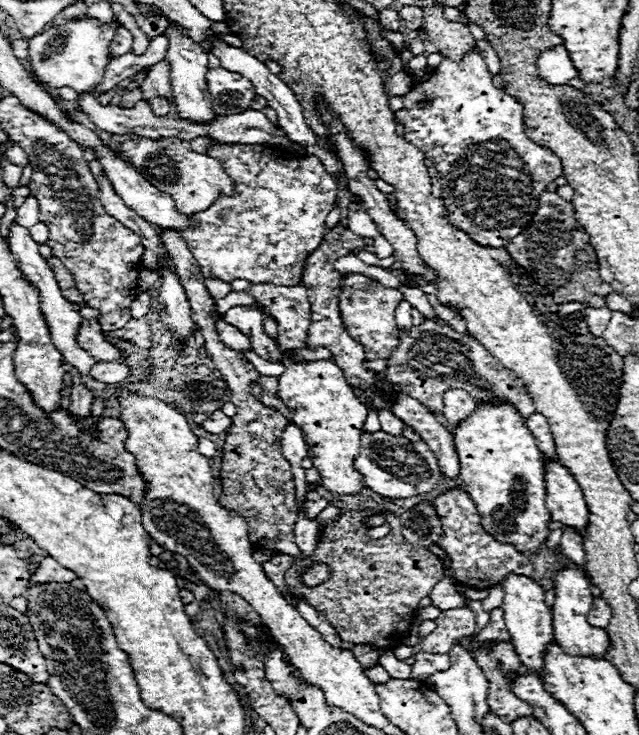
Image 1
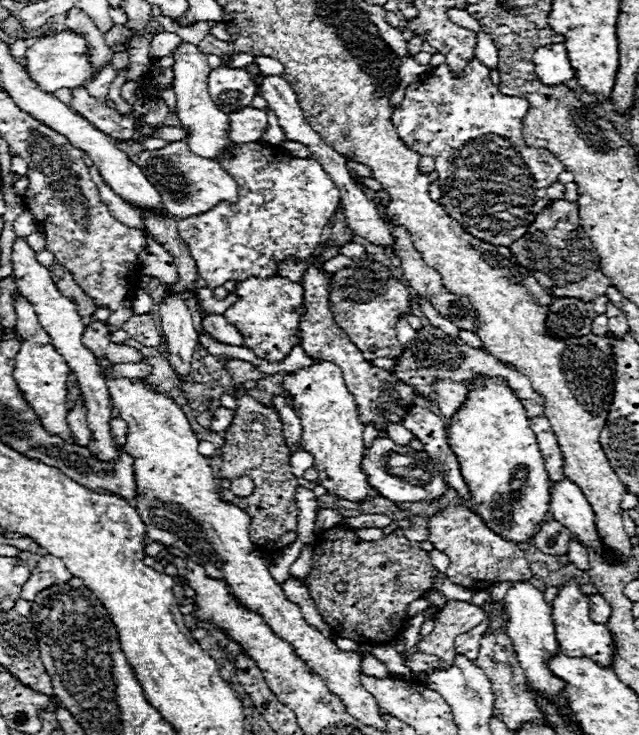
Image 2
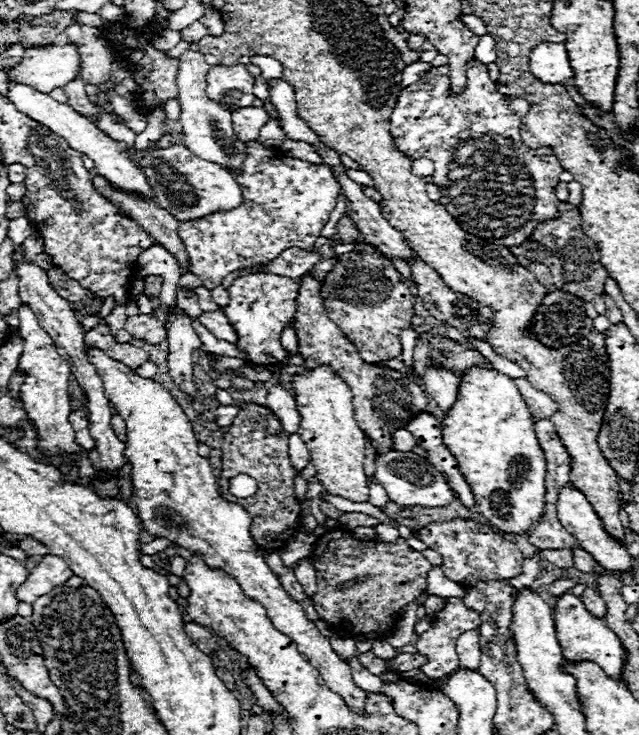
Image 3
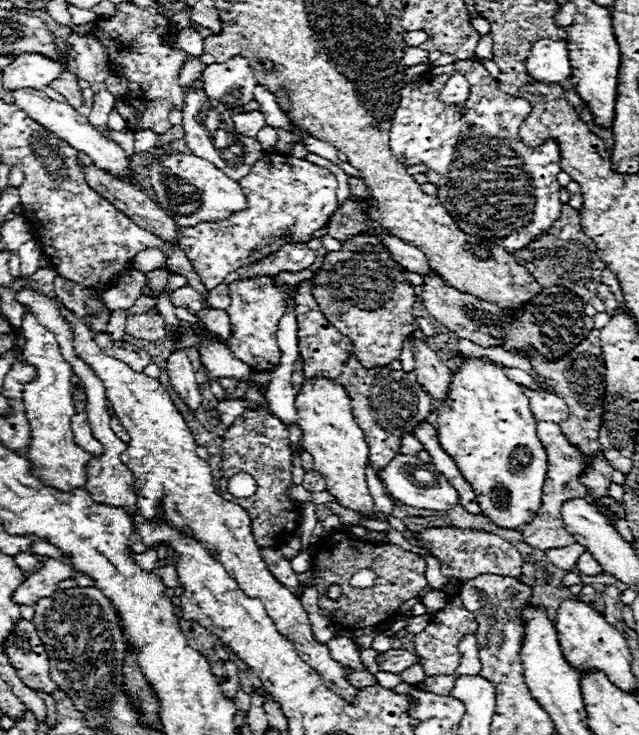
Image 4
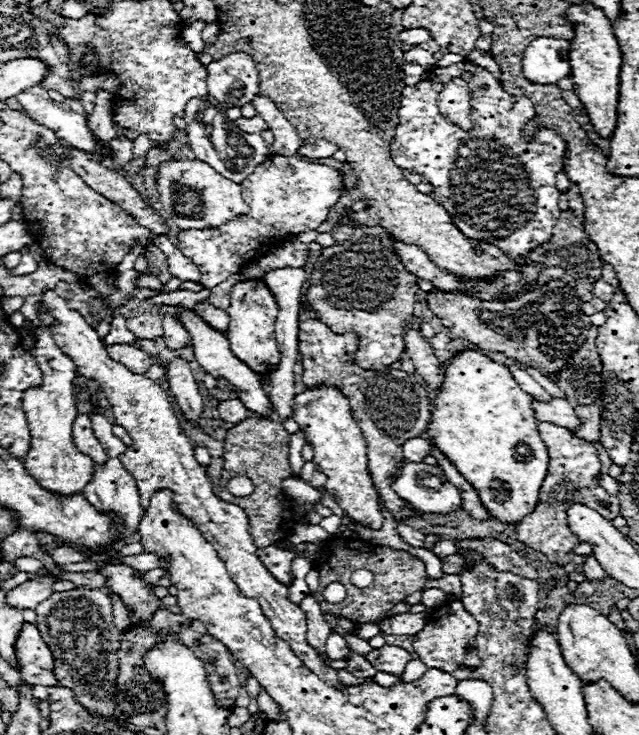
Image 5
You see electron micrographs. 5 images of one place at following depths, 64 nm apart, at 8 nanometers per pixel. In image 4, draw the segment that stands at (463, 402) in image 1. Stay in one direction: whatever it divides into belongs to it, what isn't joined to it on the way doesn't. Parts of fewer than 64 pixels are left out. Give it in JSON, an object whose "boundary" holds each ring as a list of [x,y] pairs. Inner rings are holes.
{"boundary":[[[414,338],[414,364],[416,364],[416,380],[426,388],[426,392],[436,398],[444,400],[450,384],[450,368],[438,358],[438,354],[422,340]]]}

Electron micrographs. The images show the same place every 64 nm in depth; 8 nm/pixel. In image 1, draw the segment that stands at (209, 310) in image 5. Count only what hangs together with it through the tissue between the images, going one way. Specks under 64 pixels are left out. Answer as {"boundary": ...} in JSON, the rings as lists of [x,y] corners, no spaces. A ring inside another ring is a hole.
{"boundary":[[[222,318],[216,320],[216,332],[218,332],[220,340],[224,340],[224,344],[228,344],[228,348],[232,348],[232,350],[250,350],[248,338],[238,328],[232,328],[232,324],[224,322]]]}

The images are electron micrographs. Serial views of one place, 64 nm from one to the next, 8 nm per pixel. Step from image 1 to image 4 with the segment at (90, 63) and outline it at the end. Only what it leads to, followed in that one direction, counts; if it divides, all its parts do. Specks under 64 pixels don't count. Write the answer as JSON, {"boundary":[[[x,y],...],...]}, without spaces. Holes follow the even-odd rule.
{"boundary":[[[22,54],[2,70],[2,86],[12,92],[16,88],[38,88],[48,86],[66,62],[54,62],[42,54]]]}

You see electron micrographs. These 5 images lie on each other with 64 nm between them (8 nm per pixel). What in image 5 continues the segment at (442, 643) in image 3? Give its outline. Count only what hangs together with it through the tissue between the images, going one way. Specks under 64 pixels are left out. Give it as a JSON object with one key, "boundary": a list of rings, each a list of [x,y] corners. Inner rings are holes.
{"boundary":[[[452,600],[428,614],[426,626],[414,636],[414,652],[428,668],[440,668],[444,672],[452,672],[462,666],[478,668],[480,658],[476,656],[474,648],[476,634],[478,634],[478,622],[474,620],[474,616],[464,610],[460,600]]]}

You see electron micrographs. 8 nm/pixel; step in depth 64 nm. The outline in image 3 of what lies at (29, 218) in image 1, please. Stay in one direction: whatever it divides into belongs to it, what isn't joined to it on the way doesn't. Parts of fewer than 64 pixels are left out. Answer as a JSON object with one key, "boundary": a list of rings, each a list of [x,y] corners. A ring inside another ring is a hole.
{"boundary":[[[20,216],[20,218],[14,218],[10,220],[8,224],[8,238],[12,240],[14,248],[18,248],[28,236],[32,236],[36,230],[32,226],[32,222],[28,220],[28,216]]]}

